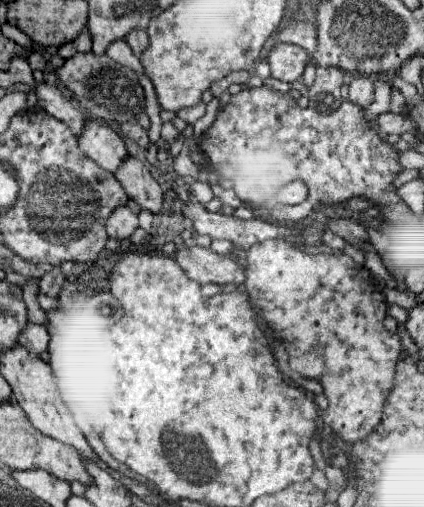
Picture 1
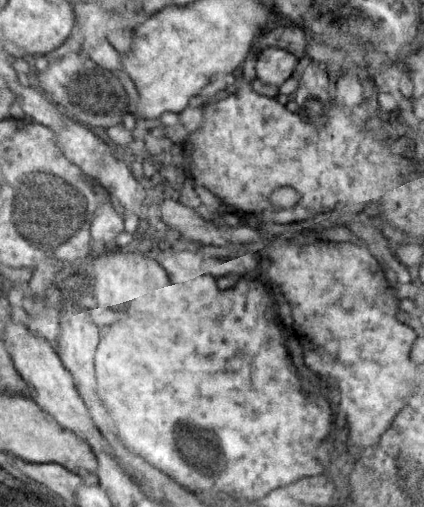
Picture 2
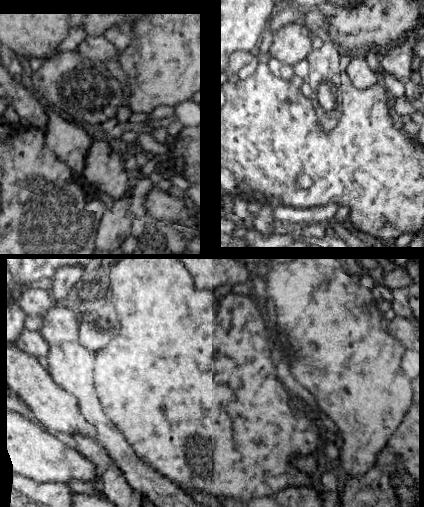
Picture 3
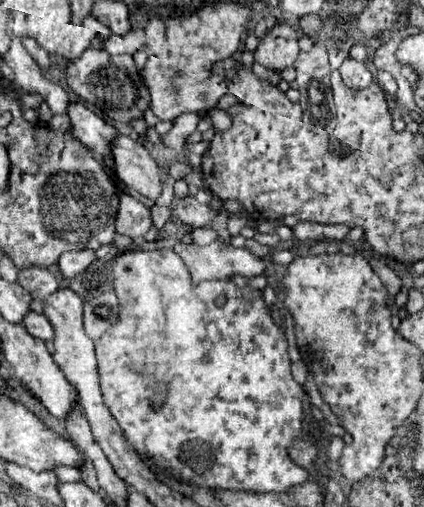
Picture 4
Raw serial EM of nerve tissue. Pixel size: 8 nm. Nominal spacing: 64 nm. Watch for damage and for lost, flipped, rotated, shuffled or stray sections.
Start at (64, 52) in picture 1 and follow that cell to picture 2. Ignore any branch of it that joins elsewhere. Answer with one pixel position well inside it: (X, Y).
(74, 44)

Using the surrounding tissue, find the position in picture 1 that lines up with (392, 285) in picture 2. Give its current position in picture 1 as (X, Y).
(378, 291)

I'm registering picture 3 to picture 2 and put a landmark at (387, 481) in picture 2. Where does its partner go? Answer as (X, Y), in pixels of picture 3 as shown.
(383, 501)

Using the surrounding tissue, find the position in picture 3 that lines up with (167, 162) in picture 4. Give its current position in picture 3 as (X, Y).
(132, 153)

